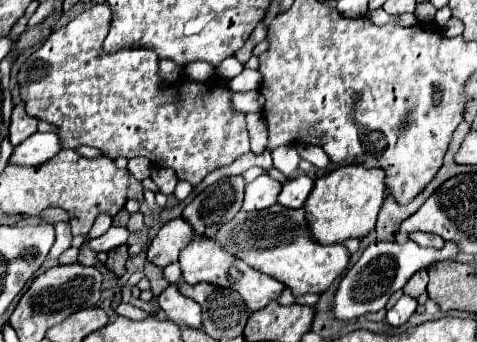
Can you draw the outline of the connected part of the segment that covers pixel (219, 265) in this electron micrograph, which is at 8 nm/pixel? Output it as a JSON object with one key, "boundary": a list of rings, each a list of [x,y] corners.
{"boundary":[[[194,238],[182,252],[180,252],[180,268],[182,268],[182,280],[186,284],[200,284],[200,282],[208,282],[208,284],[216,284],[216,286],[226,286],[230,290],[236,290],[242,294],[246,306],[250,308],[250,312],[256,312],[260,308],[264,308],[268,302],[276,300],[280,296],[280,292],[284,290],[282,284],[278,284],[278,280],[246,266],[240,258],[232,258],[232,254],[226,254],[226,250],[222,250],[222,246],[218,246],[212,238]]]}

